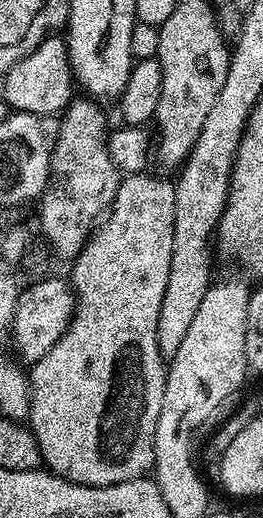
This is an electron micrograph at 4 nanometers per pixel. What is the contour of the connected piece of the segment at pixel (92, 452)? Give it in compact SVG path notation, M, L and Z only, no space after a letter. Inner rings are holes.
M152 172L130 173L120 178L113 204L107 210L107 216L99 227L90 232L88 241L79 256L72 258L73 270L67 274L71 282L75 304L73 318L67 331L43 355L43 359L32 362L28 370L29 379L29 415L27 424L33 431L33 437L41 452L41 460L48 472L80 485L107 487L115 483L130 481L146 476L153 468L155 459L155 427L159 423L159 411L163 407L165 390L166 362L159 351L159 341L155 339L155 327L159 327L159 307L163 307L163 291L167 291L167 275L171 275L171 247L173 246L173 224L175 223L175 184L165 177L152 177Z

